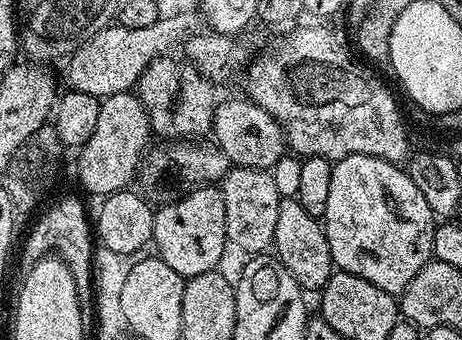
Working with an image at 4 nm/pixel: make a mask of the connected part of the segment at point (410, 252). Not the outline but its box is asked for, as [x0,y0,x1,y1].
[322,155,437,295]

